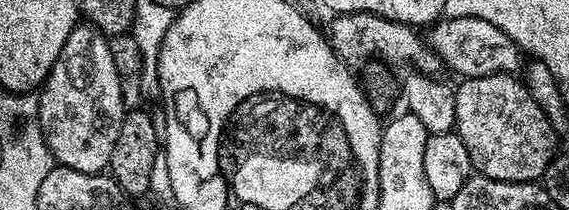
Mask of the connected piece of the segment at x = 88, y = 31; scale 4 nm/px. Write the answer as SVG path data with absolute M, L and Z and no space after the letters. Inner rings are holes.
M87 23L77 24L38 93L40 130L44 132L48 149L59 164L83 173L104 173L111 166L114 143L118 143L118 131L122 131L126 112L123 83L125 84L120 69L116 66L109 38Z

